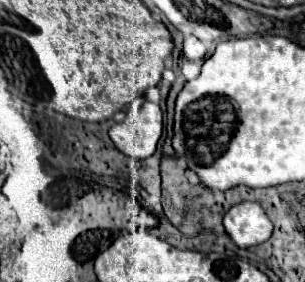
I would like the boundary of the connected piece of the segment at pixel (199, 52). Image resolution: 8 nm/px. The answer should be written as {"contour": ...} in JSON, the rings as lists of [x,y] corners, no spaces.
{"contour":[[[189,35],[189,37],[183,39],[183,57],[185,59],[191,59],[191,61],[203,59],[205,53],[207,53],[207,49],[205,49],[205,45],[197,37]]]}

